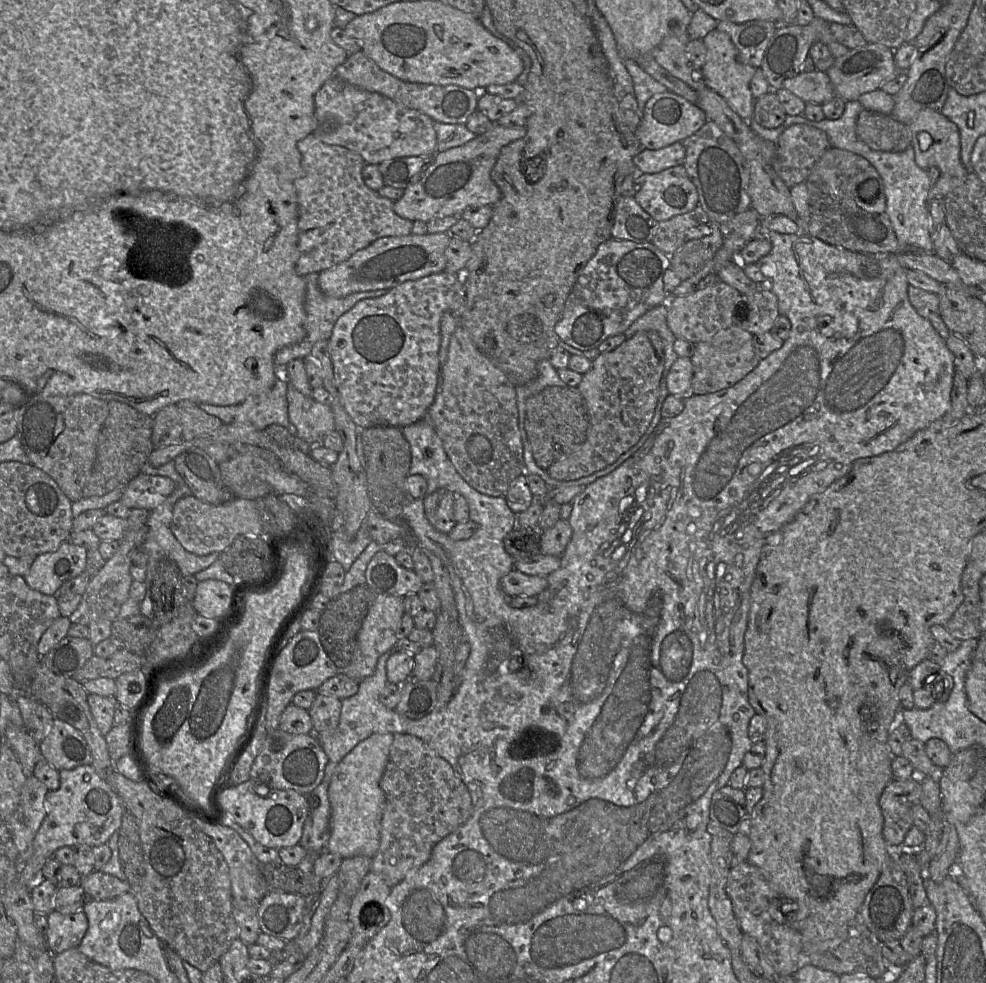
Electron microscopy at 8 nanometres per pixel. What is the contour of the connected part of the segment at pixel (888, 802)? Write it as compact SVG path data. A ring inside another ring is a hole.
M913 777L893 779L880 797L884 817L883 836L889 847L899 847L914 826L911 809L920 802L922 786Z

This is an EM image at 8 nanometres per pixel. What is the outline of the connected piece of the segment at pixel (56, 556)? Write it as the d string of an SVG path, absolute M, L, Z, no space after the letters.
M65 541L57 551L37 556L23 578L31 589L55 596L66 581L85 571L86 550Z

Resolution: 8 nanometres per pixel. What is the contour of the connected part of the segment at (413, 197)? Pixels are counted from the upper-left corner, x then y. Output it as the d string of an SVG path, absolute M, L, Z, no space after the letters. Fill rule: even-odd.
M494 123L489 130L464 145L435 153L419 177L403 189L402 197L394 201L394 212L413 222L428 222L446 216L460 216L469 208L495 205L501 192L491 179L492 168L501 149L525 134L525 126L509 128Z

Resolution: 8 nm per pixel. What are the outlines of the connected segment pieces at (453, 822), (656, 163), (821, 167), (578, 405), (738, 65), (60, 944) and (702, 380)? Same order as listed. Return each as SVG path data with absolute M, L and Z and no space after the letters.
M393 734L379 785L385 795L385 807L379 847L370 871L392 887L427 862L433 847L468 820L472 799L452 766L421 739L409 734Z
M676 142L659 150L642 149L633 158L638 172L655 174L666 169L683 166L686 150L681 142Z
M830 147L817 160L805 182L809 210L804 218L800 218L801 233L866 254L920 252L904 249L900 244L887 213L883 180L862 156Z
M569 385L550 386L550 387L543 389L541 392L525 399L525 417L524 417L524 421L523 421L523 440L524 440L524 434L526 434L527 440L531 446L533 458L534 458L536 464L544 470L546 470L555 461L560 460L560 459L566 457L567 455L577 451L584 444L584 442L587 439L589 425L590 425L590 421L589 421L589 415L587 412L585 400L582 397L579 390L576 389L575 387L571 387Z
M718 29L709 32L702 42L707 48L706 62L701 67L705 85L719 94L743 120L753 119L754 97L750 82L757 69L738 60L738 50L730 37Z
M53 911L47 915L44 936L47 949L53 954L77 948L88 929L88 919L83 911L63 914Z
M738 325L718 332L708 342L694 344L694 353L690 358L693 365L691 387L694 394L709 394L729 388L743 379L760 362L754 351L753 334Z

